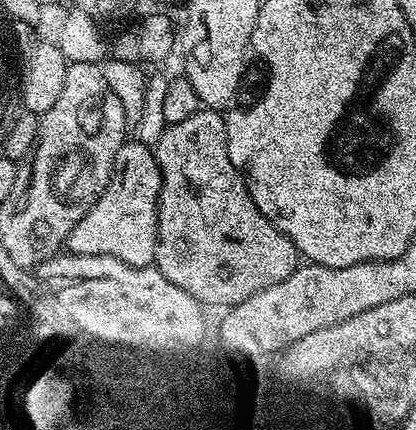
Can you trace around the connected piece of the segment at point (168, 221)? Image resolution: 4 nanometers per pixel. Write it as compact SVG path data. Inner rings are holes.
M200 109L196 113L192 113L192 117L163 126L161 129L163 130L162 136L159 137L158 144L153 144L152 147L162 174L162 188L158 198L158 244L154 254L154 263L159 273L168 277L168 281L172 281L172 285L184 289L184 293L191 295L196 302L201 303L206 309L211 309L210 307L229 309L240 305L240 301L248 301L248 297L252 297L252 293L260 293L260 289L268 289L268 285L280 285L280 281L284 281L284 277L291 275L300 266L300 256L289 237L280 233L280 229L272 226L260 213L260 209L252 201L250 190L246 188L246 181L242 172L237 171L232 165L232 161L228 157L226 120L223 112L218 109Z

